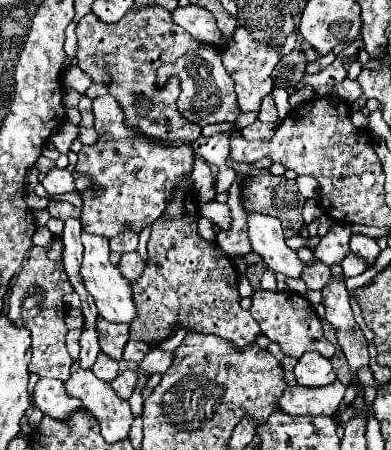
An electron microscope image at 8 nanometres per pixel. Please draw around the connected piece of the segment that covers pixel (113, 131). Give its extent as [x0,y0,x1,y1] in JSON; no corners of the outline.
[75,94,195,240]

